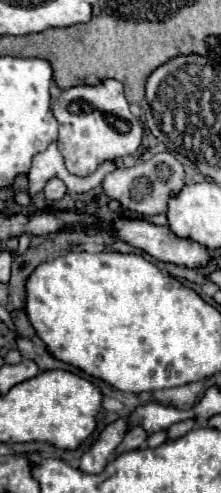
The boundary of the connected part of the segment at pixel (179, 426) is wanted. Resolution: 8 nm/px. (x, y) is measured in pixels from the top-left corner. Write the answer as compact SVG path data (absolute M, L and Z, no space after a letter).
M191 418L172 425L168 430L169 440L179 438L191 431L196 426L196 419Z

